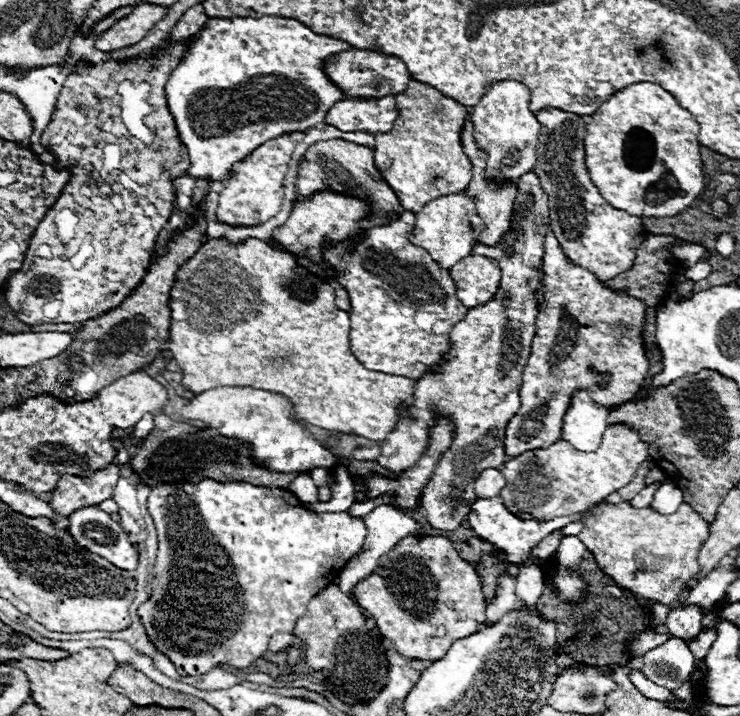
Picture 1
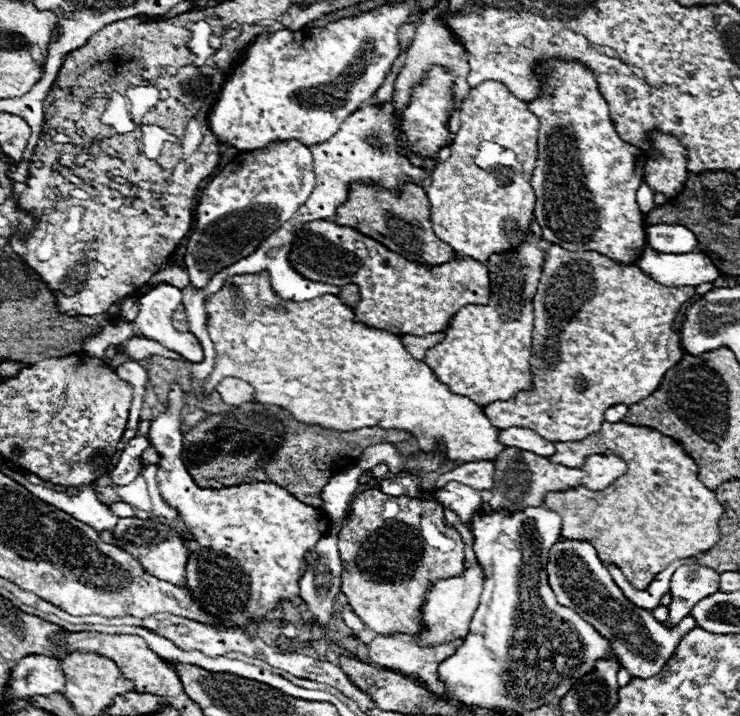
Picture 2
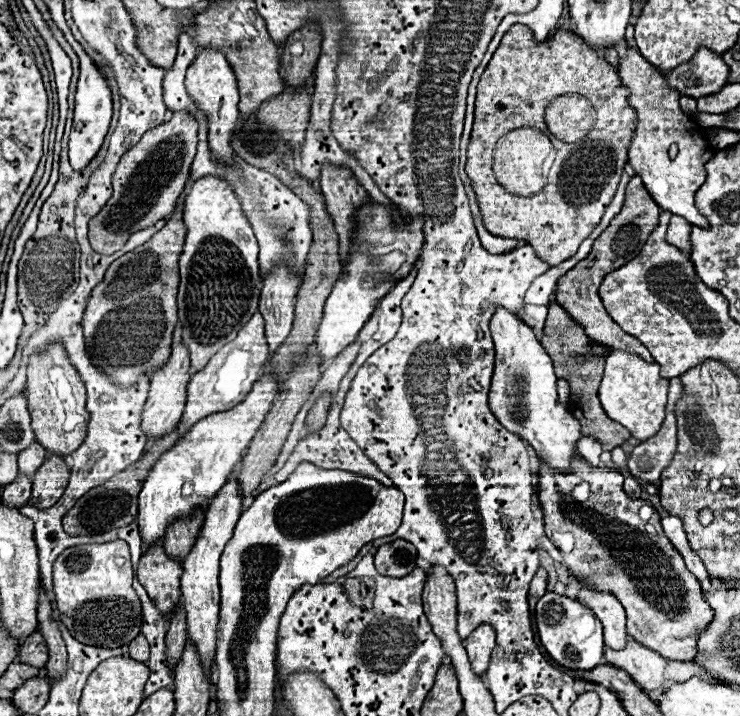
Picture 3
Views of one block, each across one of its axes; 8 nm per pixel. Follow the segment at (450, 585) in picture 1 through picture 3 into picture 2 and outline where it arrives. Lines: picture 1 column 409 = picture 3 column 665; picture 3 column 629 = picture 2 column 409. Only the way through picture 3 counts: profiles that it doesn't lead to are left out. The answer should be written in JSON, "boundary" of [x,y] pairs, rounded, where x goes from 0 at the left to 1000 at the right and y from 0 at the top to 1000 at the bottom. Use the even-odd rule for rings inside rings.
{"boundary":[[[495,684],[478,696],[473,712],[462,723],[457,740],[457,768],[462,791],[470,796],[462,796],[459,821],[476,852],[500,880],[519,888],[532,883],[559,885],[565,880],[568,846],[581,813],[622,802],[627,796],[627,757],[611,735],[603,735],[600,707],[595,701],[538,693],[538,721],[519,726],[516,715],[522,698],[530,698],[530,693],[519,690],[516,684]],[[570,712],[578,712],[600,749],[614,754],[616,765],[611,771],[595,771],[592,765],[581,765],[576,760],[565,737],[565,718]]]}

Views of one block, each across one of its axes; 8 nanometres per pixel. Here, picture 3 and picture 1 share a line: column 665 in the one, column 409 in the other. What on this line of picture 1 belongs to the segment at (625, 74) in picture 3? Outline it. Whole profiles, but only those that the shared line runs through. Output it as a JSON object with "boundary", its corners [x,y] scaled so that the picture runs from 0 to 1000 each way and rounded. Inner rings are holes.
{"boundary":[[[554,109],[551,126],[535,134],[535,142],[538,165],[530,182],[508,187],[505,226],[524,260],[538,271],[541,285],[554,296],[568,296],[584,277],[614,271],[635,257],[638,229],[624,204],[624,179],[632,154],[586,120],[559,109]]]}

